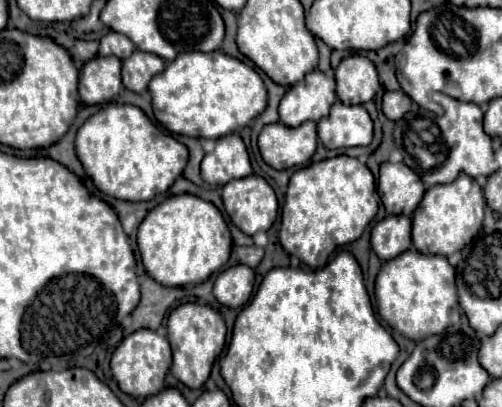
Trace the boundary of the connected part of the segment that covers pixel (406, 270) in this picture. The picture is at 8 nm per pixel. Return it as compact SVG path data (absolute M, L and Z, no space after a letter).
M406 250L382 264L376 276L376 304L382 320L410 340L440 334L440 330L446 330L458 320L460 304L454 284L454 266L444 256Z

